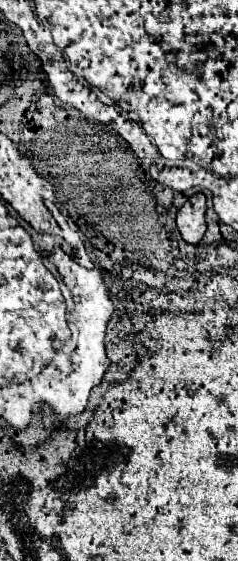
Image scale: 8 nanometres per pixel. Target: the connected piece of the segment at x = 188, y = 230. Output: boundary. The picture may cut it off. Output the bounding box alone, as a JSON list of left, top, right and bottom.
[177,193,207,245]

